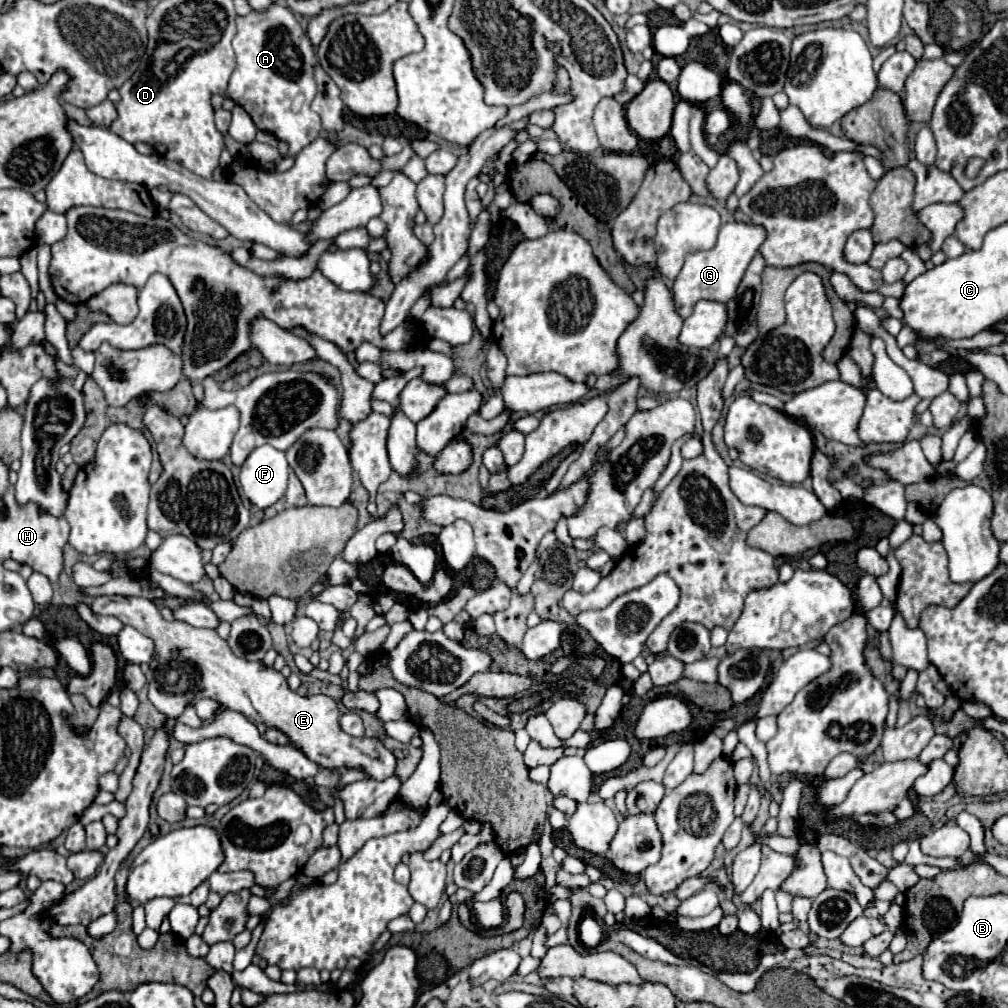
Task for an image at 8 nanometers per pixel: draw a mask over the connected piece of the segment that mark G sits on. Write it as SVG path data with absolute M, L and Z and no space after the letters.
M728 222L728 224L724 224L718 232L718 242L712 250L696 252L692 258L686 258L684 268L678 274L678 278L674 280L674 288L672 288L676 312L682 318L688 318L698 300L728 302L736 294L736 288L738 288L750 260L754 258L754 254L758 252L758 248L762 246L764 240L766 240L766 228L764 226L750 224L750 222Z

